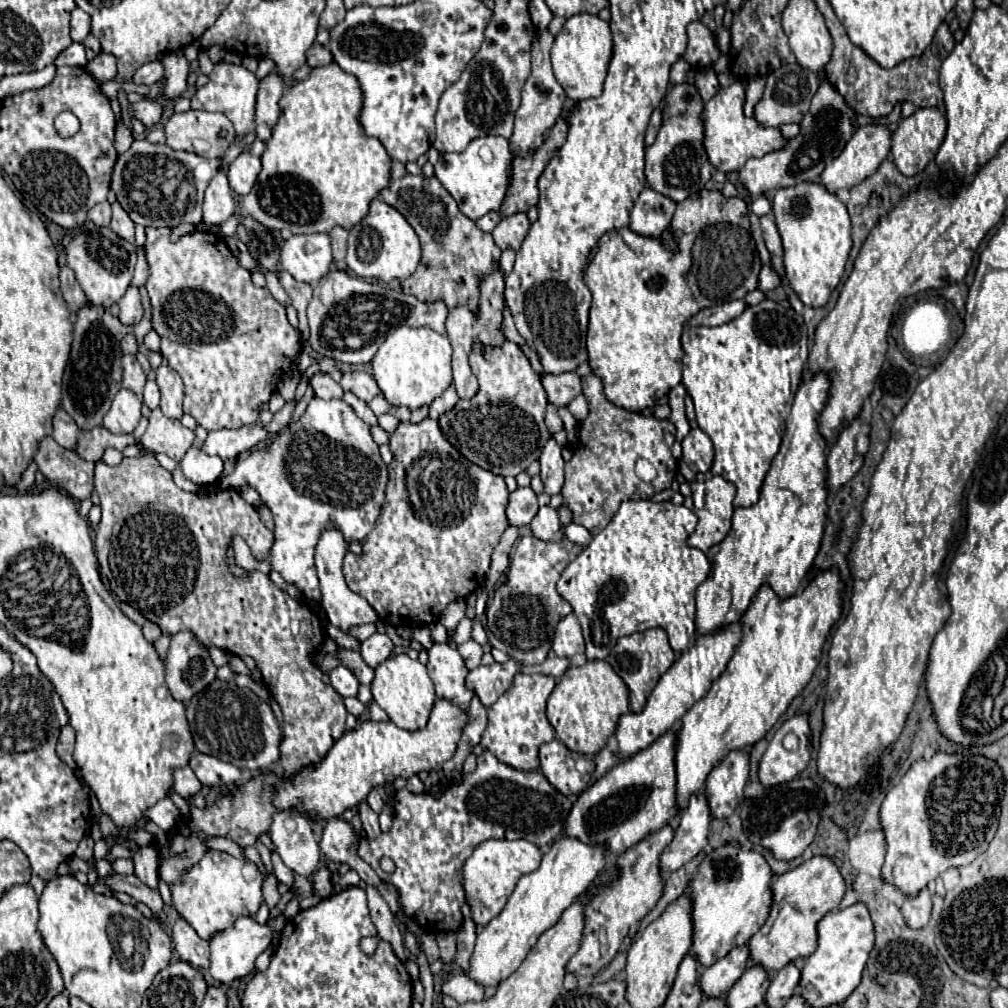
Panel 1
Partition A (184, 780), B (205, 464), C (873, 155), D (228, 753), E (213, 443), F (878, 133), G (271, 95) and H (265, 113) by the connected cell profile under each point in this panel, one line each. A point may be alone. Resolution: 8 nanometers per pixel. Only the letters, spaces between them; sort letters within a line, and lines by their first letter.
A
B
C F
D
E
G H

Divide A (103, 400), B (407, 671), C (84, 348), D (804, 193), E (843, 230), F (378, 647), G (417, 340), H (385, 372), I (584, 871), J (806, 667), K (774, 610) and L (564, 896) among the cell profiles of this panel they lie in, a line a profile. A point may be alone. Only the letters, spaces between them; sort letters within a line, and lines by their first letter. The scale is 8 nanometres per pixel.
A C
B
D E
F
G H
I L
J K

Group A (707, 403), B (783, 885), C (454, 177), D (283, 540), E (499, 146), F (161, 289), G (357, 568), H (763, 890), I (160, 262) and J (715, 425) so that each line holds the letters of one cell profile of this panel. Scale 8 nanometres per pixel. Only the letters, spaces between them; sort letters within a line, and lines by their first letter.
A J
B
C E
D
F I
G
H

